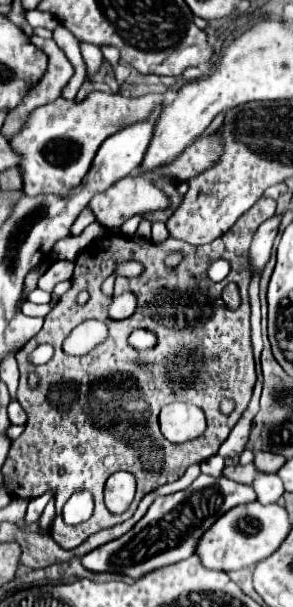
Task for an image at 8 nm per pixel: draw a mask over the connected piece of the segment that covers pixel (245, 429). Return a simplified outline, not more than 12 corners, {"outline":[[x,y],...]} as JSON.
{"outline":[[262,375],[254,387],[252,401],[230,437],[218,449],[218,455],[228,459],[244,451],[252,419],[258,413],[262,391]]}

